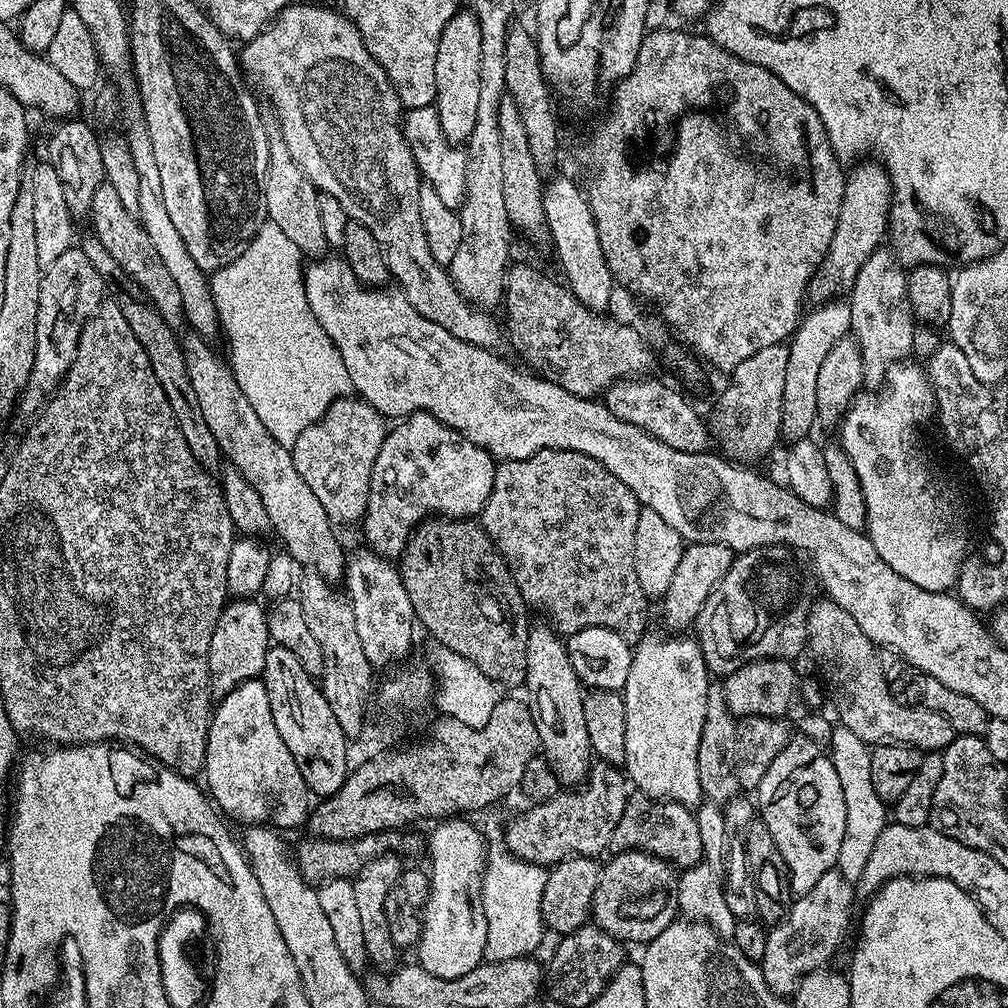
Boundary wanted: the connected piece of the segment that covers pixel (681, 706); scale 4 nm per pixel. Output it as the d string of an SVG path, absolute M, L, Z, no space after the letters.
M682 634L664 635L668 636L645 635L643 639L635 645L632 653L630 674L626 674L626 686L622 690L624 705L626 706L626 758L624 759L622 768L626 773L627 779L631 781L635 787L637 784L637 786L640 787L637 789L639 789L643 795L650 796L654 800L673 800L679 804L686 805L688 808L695 809L697 805L701 803L702 797L704 796L702 782L698 782L698 738L702 734L702 722L706 722L706 694L708 693L708 685L710 683L710 673L706 662L702 658L702 652L695 638L691 635L678 636Z

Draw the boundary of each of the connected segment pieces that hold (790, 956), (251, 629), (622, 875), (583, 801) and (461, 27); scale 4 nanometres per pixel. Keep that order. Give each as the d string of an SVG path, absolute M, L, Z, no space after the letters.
M835 870L822 874L816 885L806 894L796 896L789 903L788 913L767 929L766 954L758 962L766 980L766 986L776 996L791 997L800 985L800 979L808 972L815 972L829 962L840 948L840 942L848 930L848 910L852 906L853 881Z
M252 598L229 599L214 626L208 651L208 678L213 693L230 692L242 686L242 682L263 677L270 647L268 613L265 605L256 602Z
M618 852L611 858L613 860L608 865L605 863L600 870L598 890L594 890L594 898L592 899L591 923L606 930L606 934L610 934L615 940L619 940L625 945L646 946L651 940L658 938L658 934L662 934L662 930L666 930L666 926L670 926L672 921L677 919L677 869L662 858L650 855L649 852Z
M603 762L593 763L592 771L589 772L583 787L576 791L562 790L554 799L544 804L532 804L525 816L509 822L508 833L503 833L502 839L519 860L541 866L555 866L569 856L599 857L599 852L609 851L614 826L618 826L618 818L622 818L622 810L626 810L629 795L629 781L619 767Z
M461 10L446 22L442 38L438 42L438 54L434 58L434 82L436 98L434 107L442 122L442 134L452 144L463 145L478 122L478 82L482 74L482 32L478 18L471 10Z

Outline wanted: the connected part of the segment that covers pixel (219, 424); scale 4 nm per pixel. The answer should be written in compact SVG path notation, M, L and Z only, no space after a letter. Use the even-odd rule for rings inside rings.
M191 330L185 333L179 341L186 358L186 374L190 374L202 415L206 417L223 457L238 469L250 486L254 486L254 490L258 490L272 523L271 531L277 532L284 543L281 544L283 551L291 555L297 565L308 564L304 566L310 566L311 571L317 572L323 580L343 581L346 548L340 545L337 529L328 519L322 502L318 502L314 490L302 482L302 474L298 474L298 466L294 466L290 449L282 446L274 434L262 426L262 418L258 418L254 406L250 406L246 394L242 394L227 359L219 356L205 337Z

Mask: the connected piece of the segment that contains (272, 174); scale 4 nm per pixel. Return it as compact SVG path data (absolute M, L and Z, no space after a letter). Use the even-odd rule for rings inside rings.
M278 130L269 131L268 134L268 165L264 193L268 220L278 226L278 230L284 231L286 238L290 238L294 246L298 246L300 253L308 258L320 258L329 251L318 210L320 192L310 182L310 178L306 178L302 166L294 162L294 154L290 154L290 149Z

